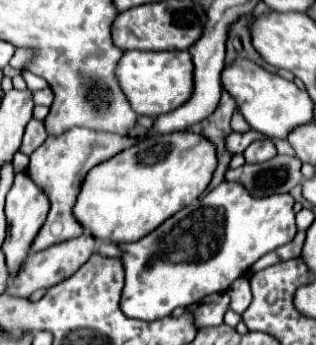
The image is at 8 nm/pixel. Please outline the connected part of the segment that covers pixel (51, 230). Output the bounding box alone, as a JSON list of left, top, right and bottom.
[28,127,138,253]

